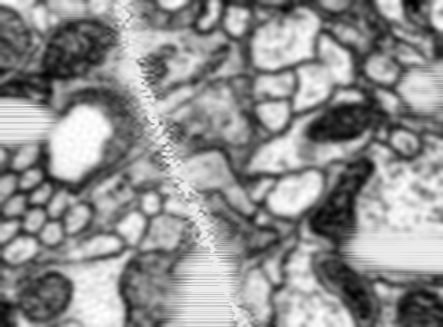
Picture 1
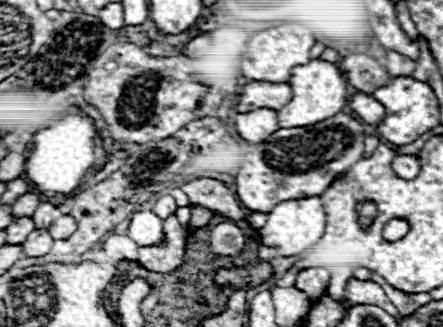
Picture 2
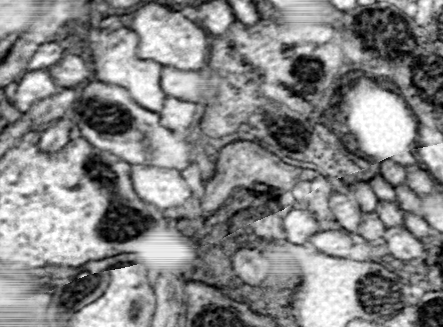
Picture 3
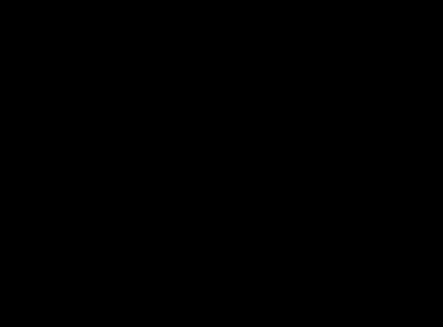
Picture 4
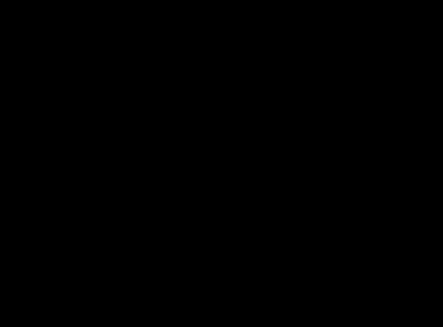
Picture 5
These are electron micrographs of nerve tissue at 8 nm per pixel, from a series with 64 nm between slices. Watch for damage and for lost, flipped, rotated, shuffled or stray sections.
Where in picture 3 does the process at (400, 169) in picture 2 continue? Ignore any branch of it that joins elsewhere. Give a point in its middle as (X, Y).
(55, 134)

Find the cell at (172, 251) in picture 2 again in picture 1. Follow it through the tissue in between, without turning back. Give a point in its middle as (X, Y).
(165, 232)

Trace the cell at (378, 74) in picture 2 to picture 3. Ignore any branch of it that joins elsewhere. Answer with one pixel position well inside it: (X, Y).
(69, 70)

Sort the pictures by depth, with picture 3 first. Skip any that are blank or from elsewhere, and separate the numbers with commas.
3, 1, 2

